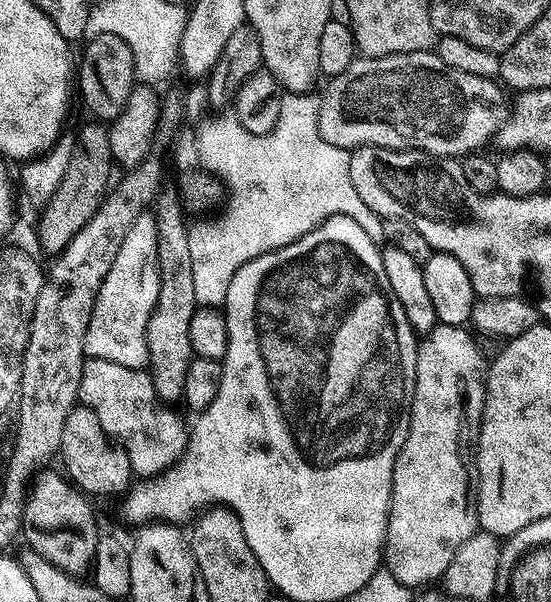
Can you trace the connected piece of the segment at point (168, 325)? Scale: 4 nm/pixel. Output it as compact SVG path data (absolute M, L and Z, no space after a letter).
M166 188L166 192L158 192L156 219L160 294L148 320L146 337L150 354L148 371L158 396L167 402L182 400L184 374L188 374L188 366L195 357L192 342L188 342L188 329L192 323L192 314L200 307L192 279L192 250L188 250L190 234L185 215L187 213L184 211L180 193L174 196L170 188Z

